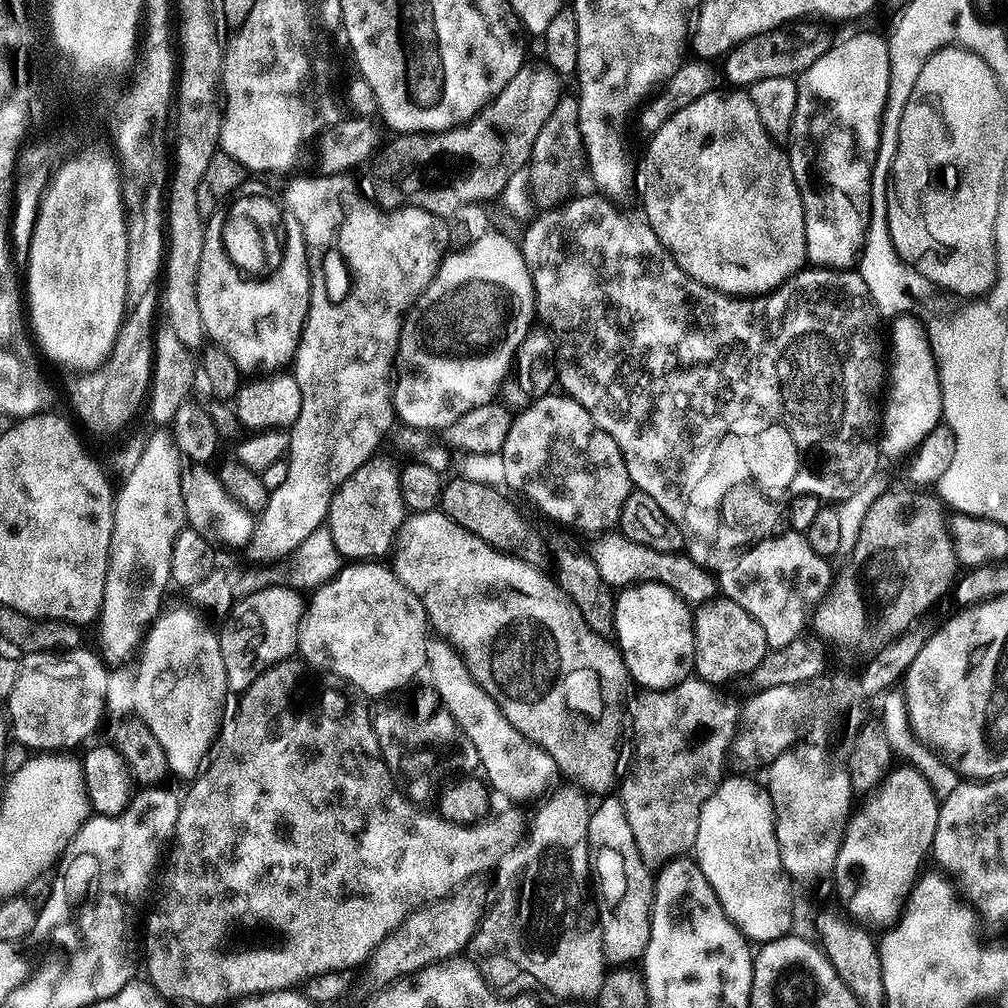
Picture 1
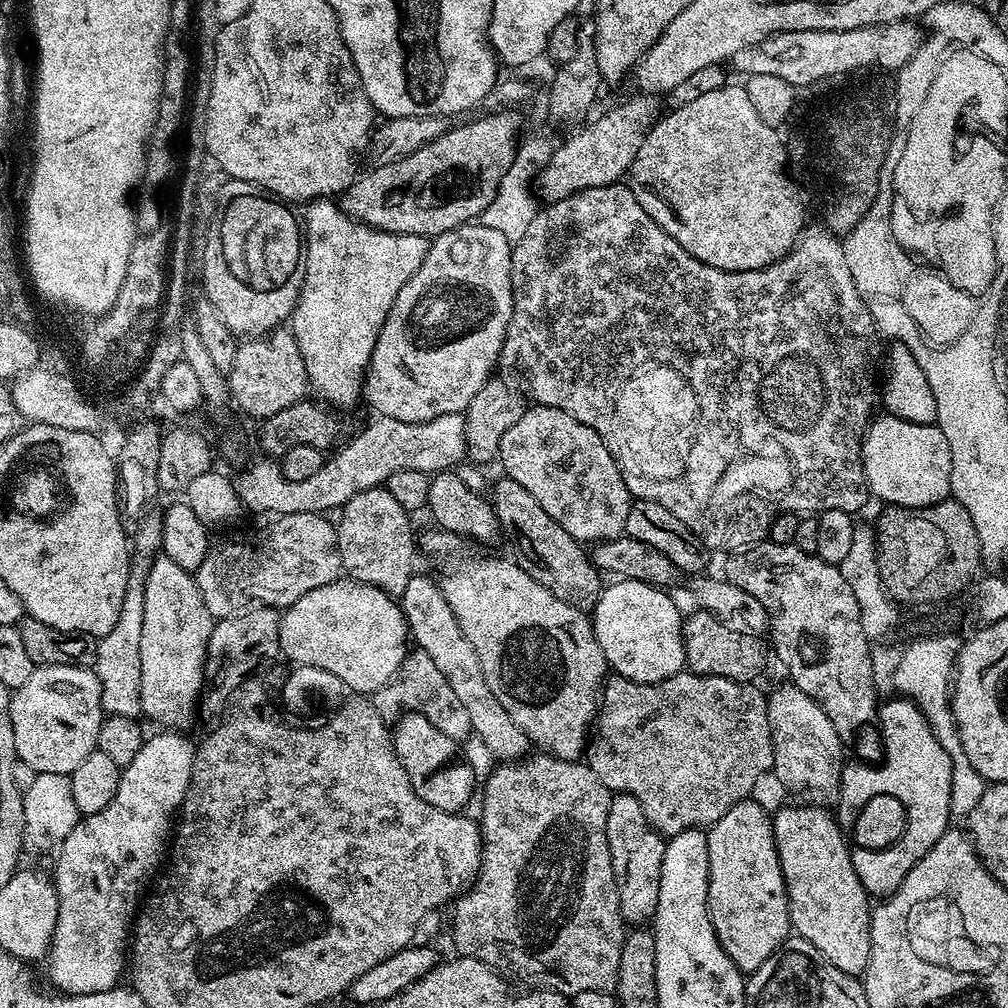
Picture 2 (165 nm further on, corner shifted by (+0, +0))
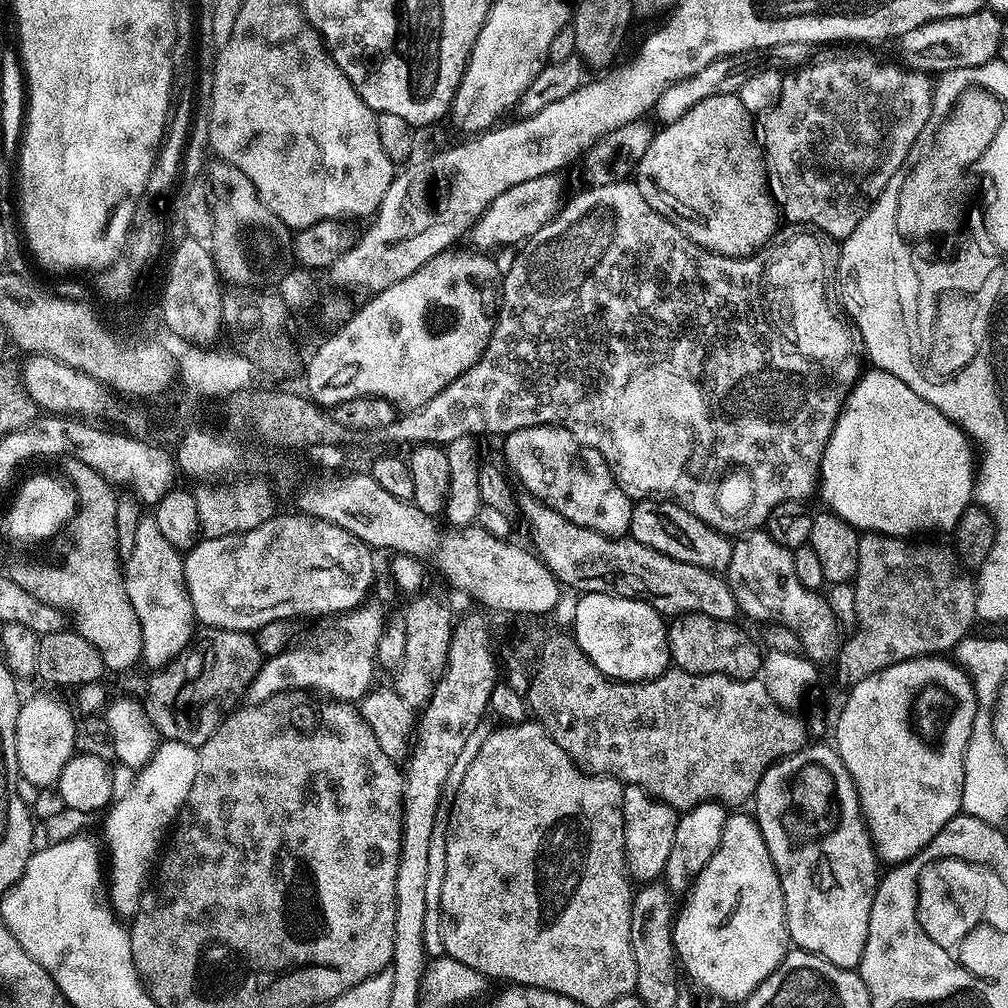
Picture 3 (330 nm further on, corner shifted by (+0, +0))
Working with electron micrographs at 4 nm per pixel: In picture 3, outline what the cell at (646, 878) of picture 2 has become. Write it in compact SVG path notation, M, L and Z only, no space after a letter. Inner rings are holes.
M641 788L624 790L624 863L626 872L636 882L656 882L664 875L664 867L674 846L677 809L651 796Z

